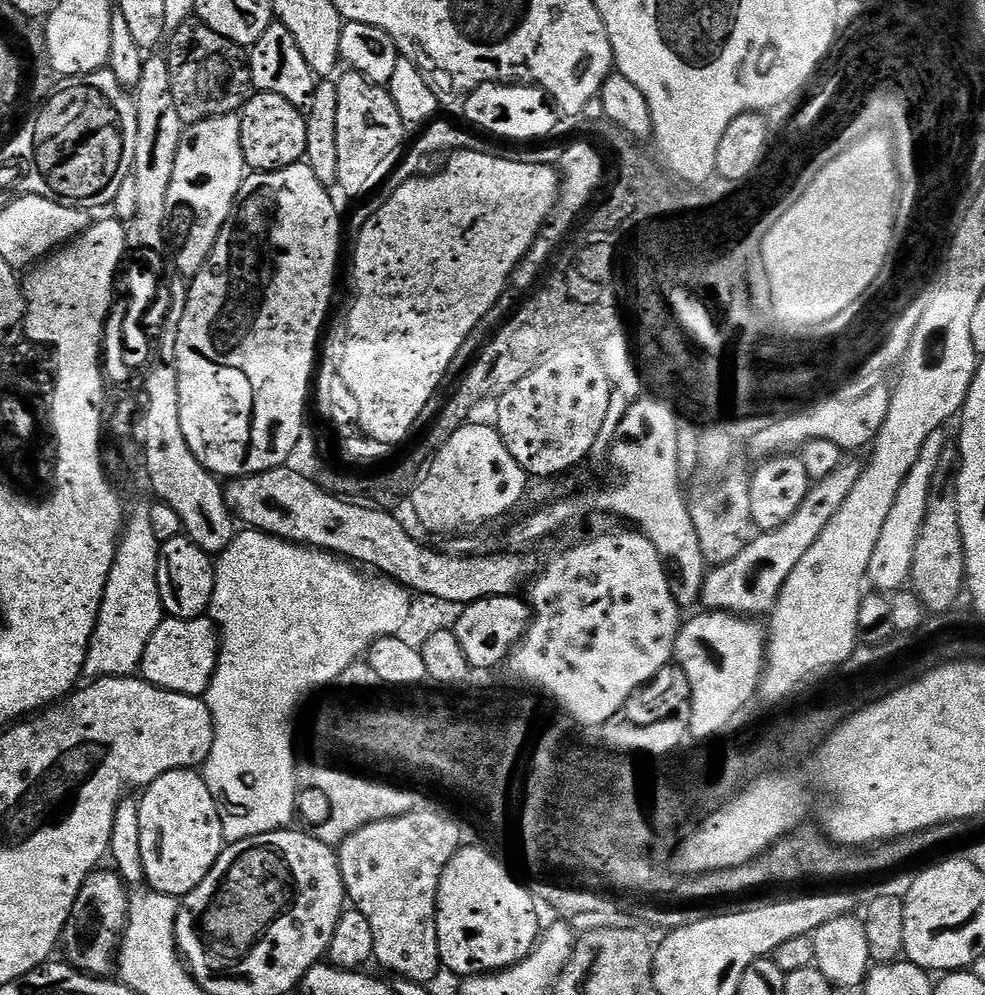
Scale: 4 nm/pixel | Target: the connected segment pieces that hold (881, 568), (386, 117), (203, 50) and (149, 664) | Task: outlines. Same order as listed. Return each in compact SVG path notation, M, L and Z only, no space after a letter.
M938 431L926 438L926 446L922 446L918 462L914 462L910 474L906 474L906 482L902 482L902 490L898 490L898 498L894 498L894 506L882 526L878 546L874 546L874 555L870 558L867 578L867 583L873 584L871 587L877 593L895 594L911 581L914 548L918 546L922 522L926 518L934 470L938 470L938 462L946 443L944 435L943 431Z
M348 70L345 73L344 77L341 75L335 81L338 90L336 184L346 195L364 198L392 173L398 153L405 147L406 125L402 122L398 106L394 106L394 98L388 93L387 87L370 82L357 72Z
M191 18L182 22L171 33L166 44L167 48L166 57L170 70L170 85L175 105L178 106L178 115L184 125L191 126L206 118L218 118L219 116L231 116L239 113L247 104L248 97L253 95L252 75L245 49L230 38L210 30L210 26L203 24L200 19Z
M207 615L193 620L174 620L165 618L149 640L145 654L140 662L139 671L143 679L156 688L164 688L168 692L181 692L187 696L203 697L208 690L208 684L216 672L216 660L220 657L220 638L217 625L213 624Z

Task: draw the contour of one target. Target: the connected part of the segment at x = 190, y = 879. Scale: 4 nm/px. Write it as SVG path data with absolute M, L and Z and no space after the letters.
M175 768L166 774L162 774L162 778L158 778L152 784L147 785L147 787L143 789L143 792L144 796L141 795L139 797L140 813L138 814L138 822L140 823L140 833L142 834L142 864L144 866L144 878L147 887L153 892L161 892L167 896L174 896L177 898L189 896L189 894L204 881L206 874L210 874L214 862L224 853L226 847L224 831L222 830L222 818L218 814L216 799L210 794L210 786L206 786L203 775L201 775L199 771L186 768Z

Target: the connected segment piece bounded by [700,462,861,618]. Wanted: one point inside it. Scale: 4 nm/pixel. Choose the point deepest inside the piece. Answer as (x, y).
(747, 586)

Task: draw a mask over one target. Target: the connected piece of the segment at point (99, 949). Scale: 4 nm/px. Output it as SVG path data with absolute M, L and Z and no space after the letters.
M97 870L91 872L70 910L70 918L64 927L62 937L63 959L80 972L97 978L104 978L117 967L120 942L128 925L129 885L124 883L119 872Z

